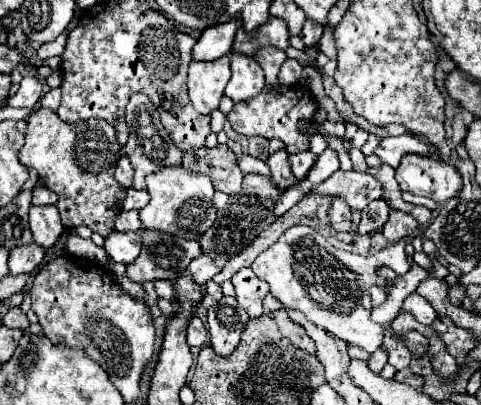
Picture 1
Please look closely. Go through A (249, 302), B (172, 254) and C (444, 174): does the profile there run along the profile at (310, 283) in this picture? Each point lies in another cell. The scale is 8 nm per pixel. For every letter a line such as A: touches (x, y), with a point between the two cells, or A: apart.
A: touches (260, 279)
B: apart
C: apart

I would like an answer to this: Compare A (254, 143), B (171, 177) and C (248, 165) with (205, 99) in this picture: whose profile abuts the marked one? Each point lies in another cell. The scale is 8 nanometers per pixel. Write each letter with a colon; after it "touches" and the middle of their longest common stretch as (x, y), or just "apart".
A: apart
B: apart
C: apart

